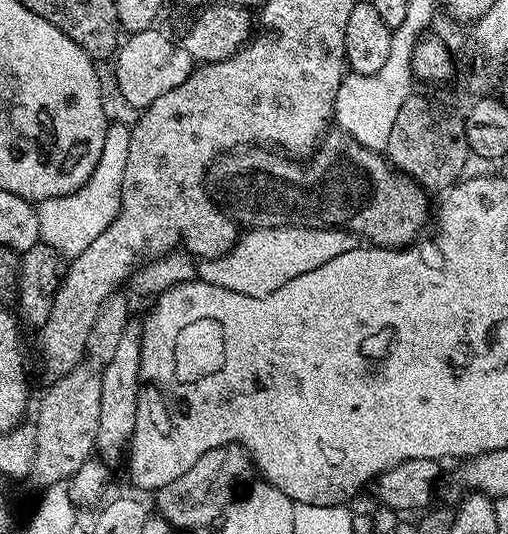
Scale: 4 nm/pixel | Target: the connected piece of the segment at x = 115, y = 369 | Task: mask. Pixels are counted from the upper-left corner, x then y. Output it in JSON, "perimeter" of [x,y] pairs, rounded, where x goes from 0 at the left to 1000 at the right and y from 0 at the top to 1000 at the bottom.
{"perimeter":[[[254,603],[240,624],[240,639],[232,639],[232,654],[213,680],[203,682],[201,706],[201,788],[193,788],[193,818],[189,845],[207,869],[222,871],[246,858],[256,837],[256,824],[268,809],[268,783],[272,781],[272,751],[276,749],[276,622],[278,607]]]}

